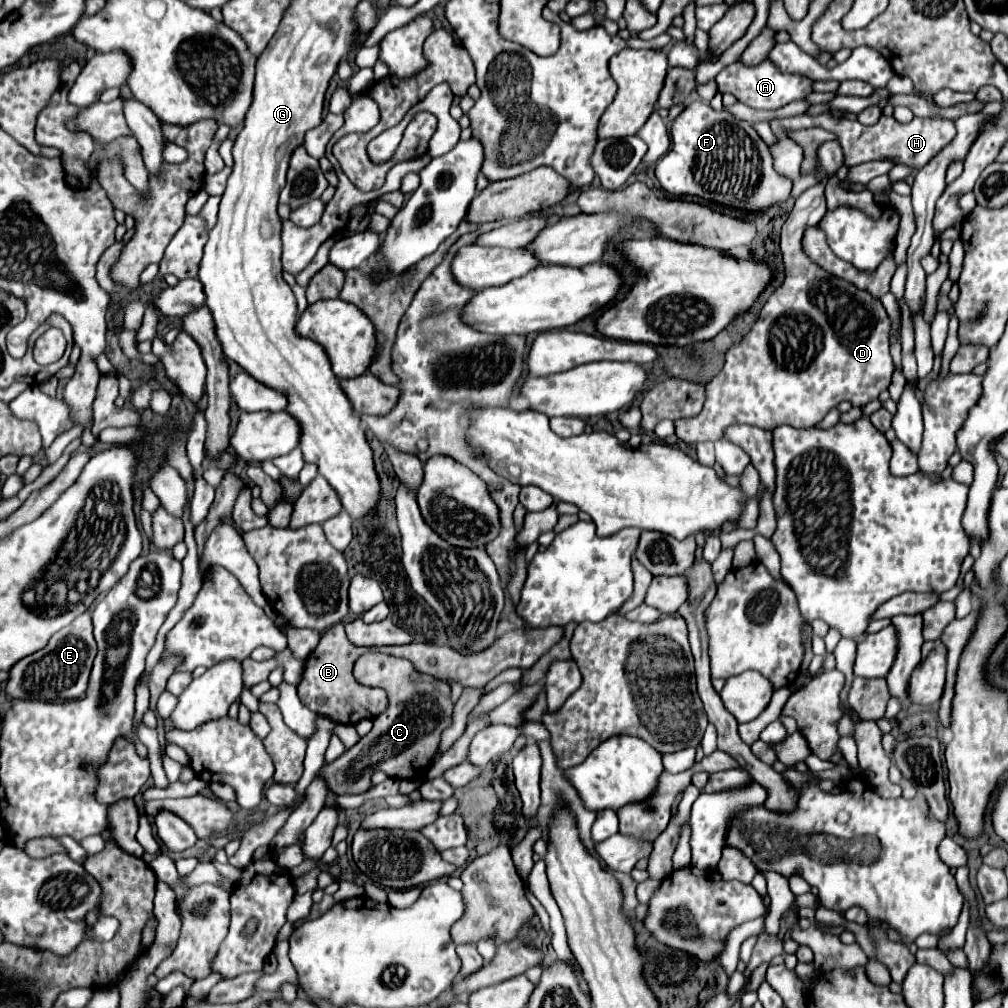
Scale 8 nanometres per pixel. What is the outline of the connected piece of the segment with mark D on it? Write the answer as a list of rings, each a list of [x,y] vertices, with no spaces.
[[[819,183],[797,197],[795,207],[781,229],[781,253],[787,277],[769,297],[749,333],[729,347],[723,369],[707,383],[707,401],[703,411],[697,417],[675,421],[675,435],[679,441],[719,441],[725,435],[725,429],[731,425],[753,425],[769,431],[777,429],[777,425],[813,427],[841,401],[849,401],[853,407],[863,407],[877,399],[881,391],[889,389],[895,369],[889,355],[891,321],[881,301],[865,291],[859,291],[855,285],[819,269],[801,249],[801,237],[805,229],[809,225],[817,225],[827,211],[823,187],[825,185]]]

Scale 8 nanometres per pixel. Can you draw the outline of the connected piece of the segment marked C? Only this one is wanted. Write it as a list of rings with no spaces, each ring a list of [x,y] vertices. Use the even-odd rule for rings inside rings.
[[[385,653],[361,655],[355,663],[353,675],[359,683],[383,687],[389,695],[389,707],[385,713],[373,719],[373,729],[369,735],[361,737],[357,745],[321,769],[321,777],[325,777],[329,791],[333,795],[365,793],[371,789],[373,771],[383,769],[401,769],[401,779],[421,779],[437,753],[441,731],[451,723],[451,687],[431,675],[415,671],[407,659]]]

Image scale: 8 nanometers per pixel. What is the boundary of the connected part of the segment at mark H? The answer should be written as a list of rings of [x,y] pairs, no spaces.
[[[825,111],[821,115],[797,115],[797,117],[787,117],[787,119],[777,119],[771,121],[771,129],[775,135],[781,135],[783,129],[809,129],[809,127],[821,127],[837,135],[837,141],[843,149],[845,155],[845,165],[853,167],[865,161],[875,161],[875,159],[889,159],[895,165],[907,165],[913,171],[919,171],[925,167],[949,141],[955,137],[955,125],[953,121],[947,119],[919,119],[915,117],[909,123],[899,123],[893,117],[881,117],[875,125],[867,127],[861,125],[859,121],[849,121],[845,117],[837,117],[831,111]]]

